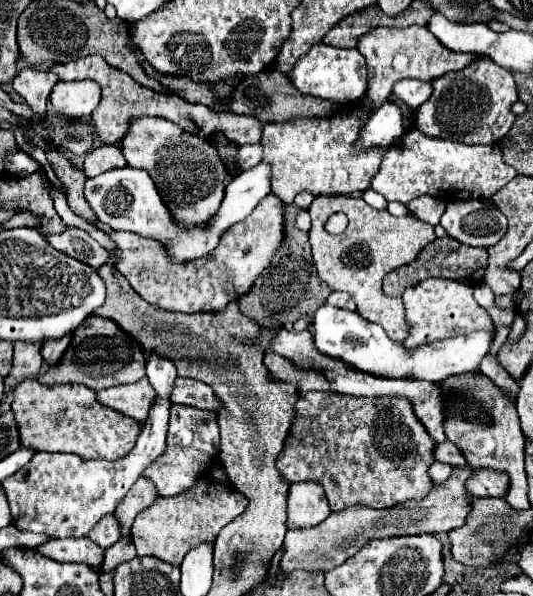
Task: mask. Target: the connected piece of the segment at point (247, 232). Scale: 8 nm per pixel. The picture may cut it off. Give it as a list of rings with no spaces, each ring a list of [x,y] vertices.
[[[269,195],[245,221],[235,223],[223,235],[219,249],[195,263],[181,263],[179,267],[167,259],[165,251],[153,239],[119,231],[109,233],[109,237],[117,245],[115,269],[145,301],[181,313],[221,311],[229,301],[249,291],[253,279],[259,277],[271,261],[271,255],[279,249],[283,239],[283,203],[279,197]]]

